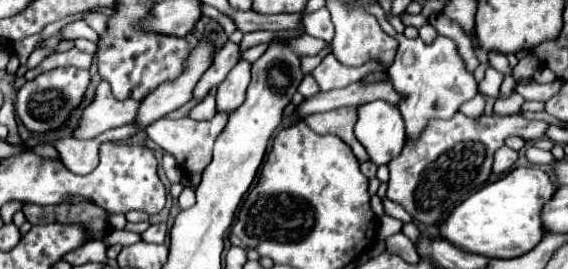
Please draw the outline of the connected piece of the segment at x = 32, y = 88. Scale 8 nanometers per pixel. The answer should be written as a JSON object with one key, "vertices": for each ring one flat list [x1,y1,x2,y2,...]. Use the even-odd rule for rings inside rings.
{"vertices":[[64,67,64,69,52,69,42,75,38,75,32,81,26,81,24,87,18,91,16,99,16,115,22,119,22,123,38,133,46,133,50,129,60,127,70,111,78,107,82,101,82,95,90,83,90,75,84,69,74,69,74,67]]}

